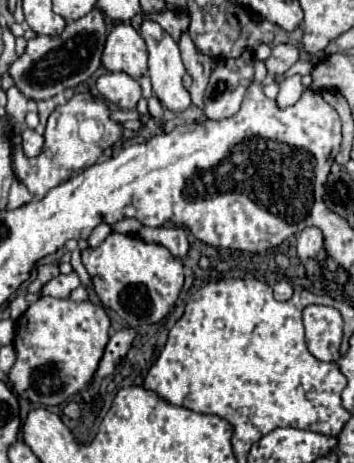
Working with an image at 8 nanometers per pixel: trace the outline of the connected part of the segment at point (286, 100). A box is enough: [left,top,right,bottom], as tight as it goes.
[276,75,306,107]

